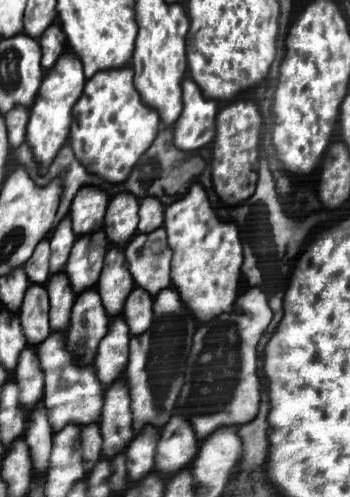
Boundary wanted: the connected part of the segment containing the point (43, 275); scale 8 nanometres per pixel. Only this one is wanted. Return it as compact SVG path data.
M43 238L33 256L25 262L25 272L29 276L29 282L33 284L45 284L49 278L49 238Z

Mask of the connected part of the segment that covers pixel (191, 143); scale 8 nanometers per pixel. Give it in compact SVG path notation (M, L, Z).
M183 80L183 112L173 126L173 142L179 150L199 150L215 138L217 102L205 100L193 80Z

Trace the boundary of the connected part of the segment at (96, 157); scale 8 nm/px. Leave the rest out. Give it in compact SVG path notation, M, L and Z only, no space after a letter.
M129 66L97 72L85 82L81 100L73 106L73 122L69 142L77 160L109 182L123 182L139 156L153 144L159 130L159 114L143 104L133 86L133 70Z

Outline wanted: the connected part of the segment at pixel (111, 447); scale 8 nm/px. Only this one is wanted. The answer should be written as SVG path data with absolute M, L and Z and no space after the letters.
M115 380L105 390L105 408L101 410L103 456L113 458L133 438L129 388L123 380Z

